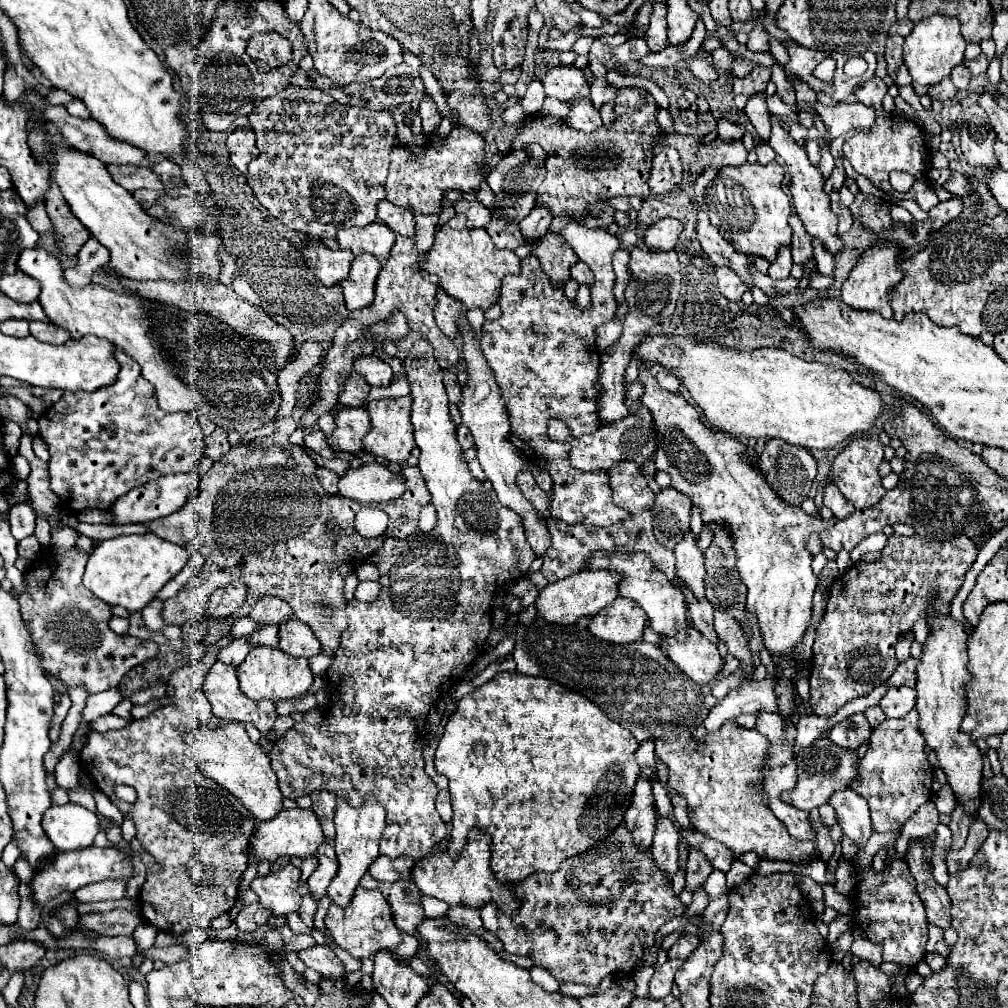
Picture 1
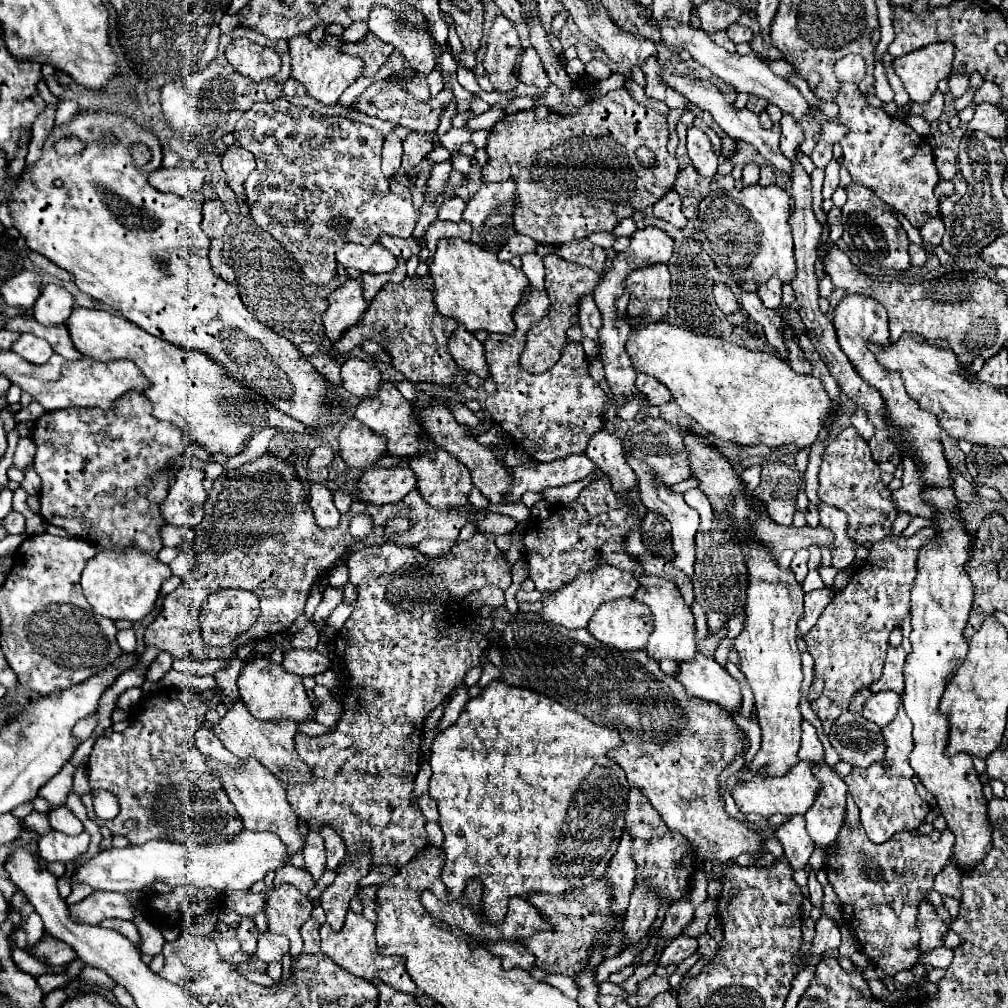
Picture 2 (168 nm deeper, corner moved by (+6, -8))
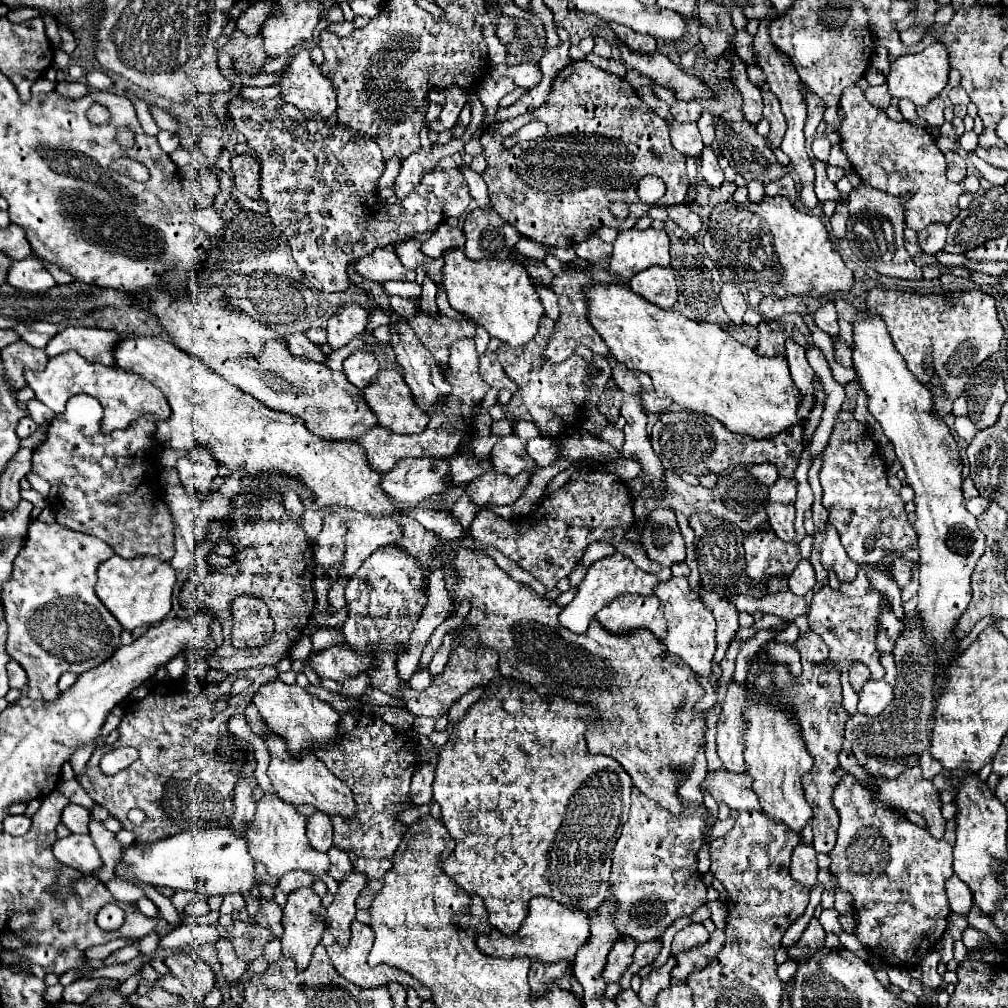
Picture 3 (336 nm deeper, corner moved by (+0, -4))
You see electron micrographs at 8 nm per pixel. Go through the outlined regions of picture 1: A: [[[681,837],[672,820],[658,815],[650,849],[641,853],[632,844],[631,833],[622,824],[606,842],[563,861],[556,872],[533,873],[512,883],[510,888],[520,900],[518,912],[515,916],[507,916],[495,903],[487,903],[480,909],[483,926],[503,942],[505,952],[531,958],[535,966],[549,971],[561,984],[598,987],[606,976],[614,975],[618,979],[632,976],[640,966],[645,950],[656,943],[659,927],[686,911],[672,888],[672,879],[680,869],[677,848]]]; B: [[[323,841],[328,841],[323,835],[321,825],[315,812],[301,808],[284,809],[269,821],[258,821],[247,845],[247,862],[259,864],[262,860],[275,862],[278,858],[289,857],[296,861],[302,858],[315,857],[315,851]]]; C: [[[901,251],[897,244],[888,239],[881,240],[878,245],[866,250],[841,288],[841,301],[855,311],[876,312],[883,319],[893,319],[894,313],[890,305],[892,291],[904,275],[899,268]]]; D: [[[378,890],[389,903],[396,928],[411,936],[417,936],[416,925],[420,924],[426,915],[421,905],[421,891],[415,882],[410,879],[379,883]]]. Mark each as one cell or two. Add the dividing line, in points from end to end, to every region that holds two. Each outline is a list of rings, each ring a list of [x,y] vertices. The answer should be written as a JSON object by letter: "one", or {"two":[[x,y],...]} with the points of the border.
{"A":{"two":[[649,851],[650,858],[671,881]]},"B":"one","C":"one","D":"one"}

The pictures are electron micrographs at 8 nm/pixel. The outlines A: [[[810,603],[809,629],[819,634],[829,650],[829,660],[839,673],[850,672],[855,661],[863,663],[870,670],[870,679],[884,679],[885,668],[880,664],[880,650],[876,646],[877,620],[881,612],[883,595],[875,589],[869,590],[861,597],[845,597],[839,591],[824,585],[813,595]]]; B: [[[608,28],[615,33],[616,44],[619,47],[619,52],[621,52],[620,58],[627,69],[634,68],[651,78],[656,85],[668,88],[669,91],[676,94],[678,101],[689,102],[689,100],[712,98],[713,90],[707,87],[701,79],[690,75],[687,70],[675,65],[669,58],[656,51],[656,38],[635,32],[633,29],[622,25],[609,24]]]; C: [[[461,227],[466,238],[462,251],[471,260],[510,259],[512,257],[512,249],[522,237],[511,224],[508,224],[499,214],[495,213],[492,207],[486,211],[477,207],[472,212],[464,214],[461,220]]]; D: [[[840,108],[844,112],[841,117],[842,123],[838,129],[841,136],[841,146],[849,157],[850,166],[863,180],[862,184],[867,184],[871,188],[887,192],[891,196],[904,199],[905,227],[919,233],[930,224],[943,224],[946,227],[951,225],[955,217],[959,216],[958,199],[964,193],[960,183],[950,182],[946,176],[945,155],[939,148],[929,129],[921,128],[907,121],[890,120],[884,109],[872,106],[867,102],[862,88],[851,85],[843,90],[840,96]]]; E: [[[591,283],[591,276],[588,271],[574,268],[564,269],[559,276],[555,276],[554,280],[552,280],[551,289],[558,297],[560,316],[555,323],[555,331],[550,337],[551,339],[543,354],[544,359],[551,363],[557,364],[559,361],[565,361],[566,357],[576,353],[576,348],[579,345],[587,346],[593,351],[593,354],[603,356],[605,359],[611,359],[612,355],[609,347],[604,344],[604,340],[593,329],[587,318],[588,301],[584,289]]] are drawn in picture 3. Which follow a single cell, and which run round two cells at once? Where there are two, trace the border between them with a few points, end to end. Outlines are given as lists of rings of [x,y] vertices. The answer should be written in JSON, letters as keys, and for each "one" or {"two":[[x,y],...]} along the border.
{"A":"one","B":{"two":[[616,40],[619,40],[628,49],[634,51],[642,53],[656,51]]},"C":"one","D":"one","E":"one"}

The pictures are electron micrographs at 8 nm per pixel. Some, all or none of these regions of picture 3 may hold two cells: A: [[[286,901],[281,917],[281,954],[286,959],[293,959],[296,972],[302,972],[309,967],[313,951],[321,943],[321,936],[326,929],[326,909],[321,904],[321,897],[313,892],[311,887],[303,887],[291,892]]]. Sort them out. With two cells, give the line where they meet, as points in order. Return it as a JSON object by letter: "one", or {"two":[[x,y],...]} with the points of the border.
{"A":"one"}

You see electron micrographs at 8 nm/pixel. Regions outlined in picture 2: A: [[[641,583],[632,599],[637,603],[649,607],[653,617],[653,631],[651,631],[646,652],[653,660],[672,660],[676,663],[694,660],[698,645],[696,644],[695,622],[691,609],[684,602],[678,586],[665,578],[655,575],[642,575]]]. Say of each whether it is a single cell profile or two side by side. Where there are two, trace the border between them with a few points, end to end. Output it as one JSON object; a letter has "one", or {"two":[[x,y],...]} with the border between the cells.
{"A":"one"}

